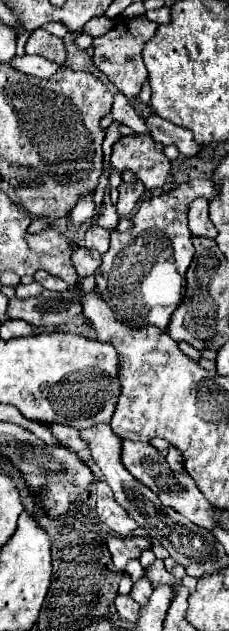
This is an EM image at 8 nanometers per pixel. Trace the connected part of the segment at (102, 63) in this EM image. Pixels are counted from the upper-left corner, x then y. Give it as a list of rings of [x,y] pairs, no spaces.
[[[139,16],[139,18],[127,18],[127,24],[117,24],[115,28],[111,28],[105,36],[99,36],[93,40],[93,48],[95,48],[95,54],[93,54],[93,64],[131,100],[131,102],[137,102],[137,108],[135,112],[139,116],[151,116],[155,114],[155,110],[147,104],[139,104],[139,100],[135,100],[135,96],[139,94],[141,90],[141,84],[145,82],[147,78],[147,68],[143,64],[143,58],[141,58],[141,52],[143,52],[143,46],[147,44],[149,38],[153,38],[155,34],[155,28],[157,24],[151,22],[149,18],[145,16]]]

